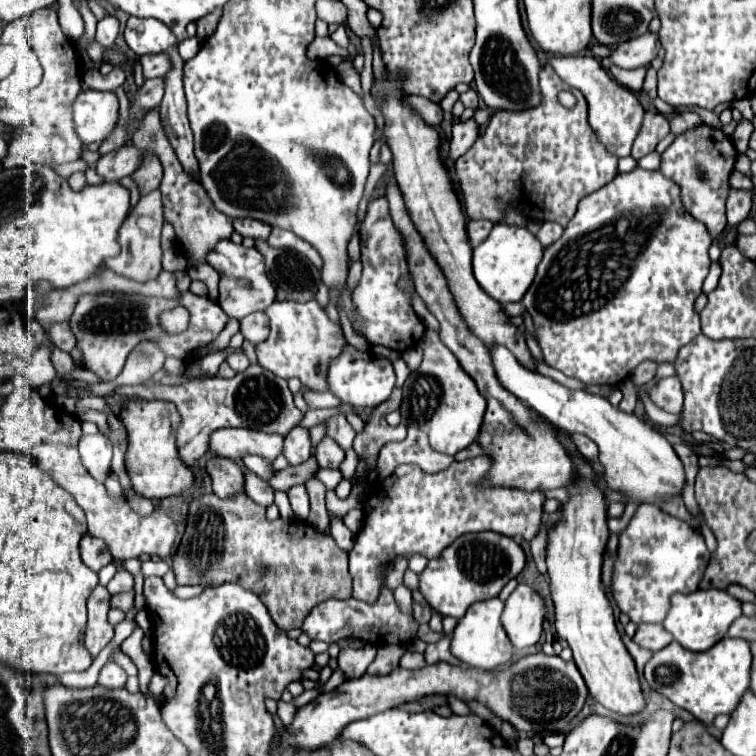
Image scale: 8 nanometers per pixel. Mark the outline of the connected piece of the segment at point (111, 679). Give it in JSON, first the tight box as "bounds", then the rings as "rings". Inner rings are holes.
{"bounds":[99,661,127,689],"rings":[[[109,661],[99,673],[99,685],[105,689],[125,689],[127,673],[113,661]]]}

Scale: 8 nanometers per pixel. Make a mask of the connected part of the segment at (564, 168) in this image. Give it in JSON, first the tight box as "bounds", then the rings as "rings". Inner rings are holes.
{"bounds":[455,67,617,227],"rings":[[[551,67],[541,69],[539,89],[541,103],[537,107],[525,111],[495,111],[487,123],[487,129],[479,133],[471,149],[455,161],[459,193],[469,219],[489,219],[493,223],[499,223],[503,217],[503,205],[511,203],[527,219],[557,221],[565,227],[575,215],[577,203],[585,195],[591,195],[593,191],[607,185],[617,175],[617,159],[613,159],[613,155],[607,155],[607,151],[601,151],[601,145],[597,143],[597,137],[587,123],[587,103],[581,91],[571,89],[577,103],[571,109],[563,107],[557,95],[561,91],[569,91],[569,87]]]}

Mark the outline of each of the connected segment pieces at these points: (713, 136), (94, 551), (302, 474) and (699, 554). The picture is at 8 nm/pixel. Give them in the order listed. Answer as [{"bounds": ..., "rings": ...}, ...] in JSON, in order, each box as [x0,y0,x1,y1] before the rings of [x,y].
[{"bounds":[659,125,737,237],"rings":[[[697,125],[687,129],[685,133],[677,135],[675,141],[667,147],[667,151],[661,155],[661,167],[659,171],[673,179],[681,189],[681,201],[683,207],[701,223],[705,223],[711,237],[717,237],[727,221],[725,221],[725,201],[729,197],[729,177],[733,173],[737,159],[737,149],[731,137],[727,137],[721,129],[715,129],[711,125]]]},{"bounds":[79,535,111,571],"rings":[[[85,535],[79,543],[79,549],[81,549],[81,559],[83,563],[93,569],[93,571],[99,571],[101,567],[109,565],[111,557],[109,557],[109,551],[105,547],[105,543],[101,539],[95,539],[91,535]]]},{"bounds":[267,459,319,491],"rings":[[[309,459],[309,463],[303,463],[301,467],[287,467],[281,471],[275,471],[267,483],[275,489],[275,491],[289,491],[293,485],[297,483],[305,483],[309,477],[313,477],[319,471],[319,465],[315,463],[315,459]]]},{"bounds":[613,505,709,625],"rings":[[[639,505],[629,527],[619,535],[619,553],[613,569],[613,597],[635,625],[661,623],[673,593],[693,593],[709,561],[703,535],[685,521],[663,513],[655,505]]]}]

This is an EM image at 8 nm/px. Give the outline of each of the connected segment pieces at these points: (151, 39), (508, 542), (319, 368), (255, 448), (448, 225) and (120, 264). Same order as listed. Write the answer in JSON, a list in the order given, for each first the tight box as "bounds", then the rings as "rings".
[{"bounds":[125,17,175,55],"rings":[[[129,17],[125,27],[125,41],[133,49],[135,55],[151,55],[163,53],[165,47],[175,43],[175,35],[165,27],[165,23],[157,19],[139,19]]]},{"bounds":[419,531,525,619],"rings":[[[493,531],[469,533],[455,539],[441,557],[427,563],[425,571],[419,575],[419,591],[439,615],[461,619],[471,603],[497,597],[505,583],[517,577],[523,567],[525,553],[513,539]]]},{"bounds":[257,299,345,391],"rings":[[[315,299],[307,303],[275,301],[265,309],[265,313],[271,323],[271,333],[257,345],[259,365],[283,379],[299,377],[301,383],[313,391],[325,391],[325,371],[329,359],[337,357],[345,349],[341,327],[327,317],[325,309]]]},{"bounds":[211,429,283,461],"rings":[[[225,429],[215,431],[211,439],[211,451],[227,459],[241,459],[245,453],[259,455],[267,461],[275,461],[283,453],[283,435],[263,433],[263,431],[245,431],[245,429]]]},{"bounds":[373,71,535,369],"rings":[[[385,71],[383,79],[375,79],[373,91],[387,93],[387,101],[381,107],[381,113],[387,119],[385,135],[387,135],[389,147],[393,151],[393,173],[395,173],[395,179],[397,179],[399,189],[403,193],[407,213],[409,213],[411,221],[415,223],[417,231],[423,235],[429,253],[435,257],[437,265],[443,269],[443,275],[449,283],[449,289],[455,297],[455,303],[457,303],[461,315],[467,319],[469,329],[485,345],[501,343],[501,345],[509,347],[517,355],[517,359],[521,359],[521,363],[535,369],[523,335],[515,337],[517,327],[507,323],[507,317],[501,313],[501,305],[493,303],[493,299],[489,299],[485,295],[485,291],[481,291],[479,283],[473,277],[473,269],[471,269],[473,249],[469,247],[469,241],[465,235],[465,217],[463,217],[459,199],[451,187],[449,173],[443,167],[443,163],[439,161],[439,153],[437,153],[439,135],[437,135],[437,131],[431,125],[423,123],[423,119],[417,119],[417,115],[413,115],[409,109],[405,109],[405,105],[401,103],[403,91],[399,87],[399,81],[393,81],[387,71]]]},{"bounds":[105,191,163,281],"rings":[[[153,191],[139,199],[137,207],[131,211],[131,215],[125,219],[119,231],[119,245],[121,253],[117,257],[109,257],[105,261],[105,269],[125,275],[135,281],[149,281],[159,275],[161,267],[161,227],[163,227],[163,205],[161,205],[161,193]]]}]

